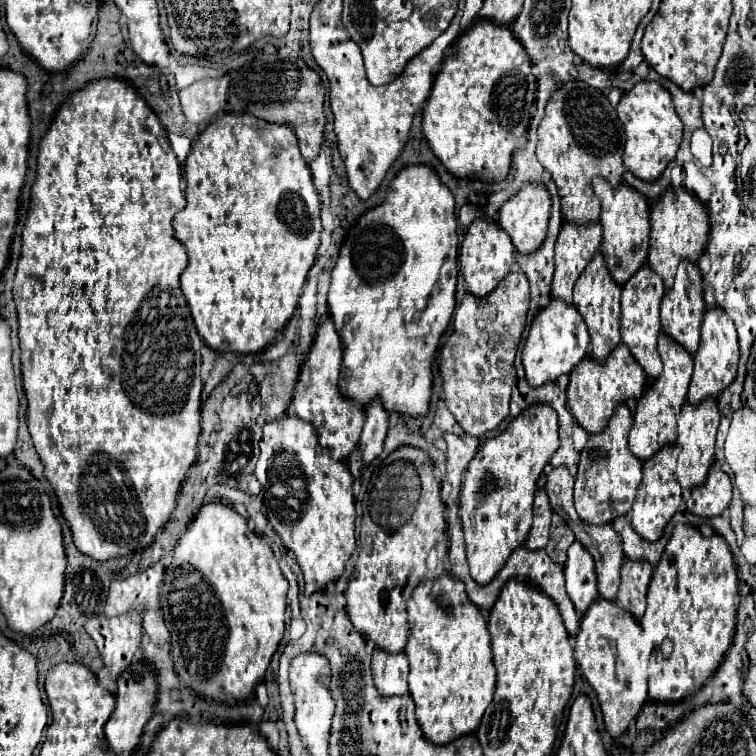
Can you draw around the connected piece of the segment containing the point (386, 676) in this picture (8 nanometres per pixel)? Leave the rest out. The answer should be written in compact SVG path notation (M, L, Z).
M374 648L372 652L372 676L378 692L382 696L408 694L408 658L404 652L392 654L384 648Z

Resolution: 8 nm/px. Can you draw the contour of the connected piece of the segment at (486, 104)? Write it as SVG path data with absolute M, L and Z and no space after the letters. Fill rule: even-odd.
M476 20L466 32L462 32L456 38L456 42L446 52L446 58L442 62L442 70L436 74L432 92L430 92L428 100L426 100L426 108L424 108L424 116L422 116L422 132L424 132L424 136L426 136L428 144L430 144L432 152L440 158L440 162L446 166L446 170L452 172L454 176L458 176L458 178L478 176L480 180L498 180L498 178L504 178L508 174L512 152L514 152L514 148L518 148L518 140L524 138L524 134L526 134L526 130L530 126L530 112L528 110L530 110L534 100L536 100L536 78L534 78L534 74L530 70L530 60L528 60L528 54L524 52L524 46L518 42L518 38L512 34L510 28L496 26L490 20Z

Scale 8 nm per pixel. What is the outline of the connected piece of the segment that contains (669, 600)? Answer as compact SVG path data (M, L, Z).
M676 524L652 572L646 614L638 621L654 650L663 640L672 642L670 654L652 654L650 658L650 700L674 702L704 686L732 644L738 598L738 574L726 540L718 534L702 536L698 528L688 524Z

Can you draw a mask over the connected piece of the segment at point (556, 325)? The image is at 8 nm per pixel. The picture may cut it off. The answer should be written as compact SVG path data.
M552 298L550 304L534 316L530 334L522 350L522 364L526 370L528 384L540 386L548 380L556 382L560 374L570 374L572 368L586 356L588 342L590 342L590 336L576 306L566 304L558 298Z

